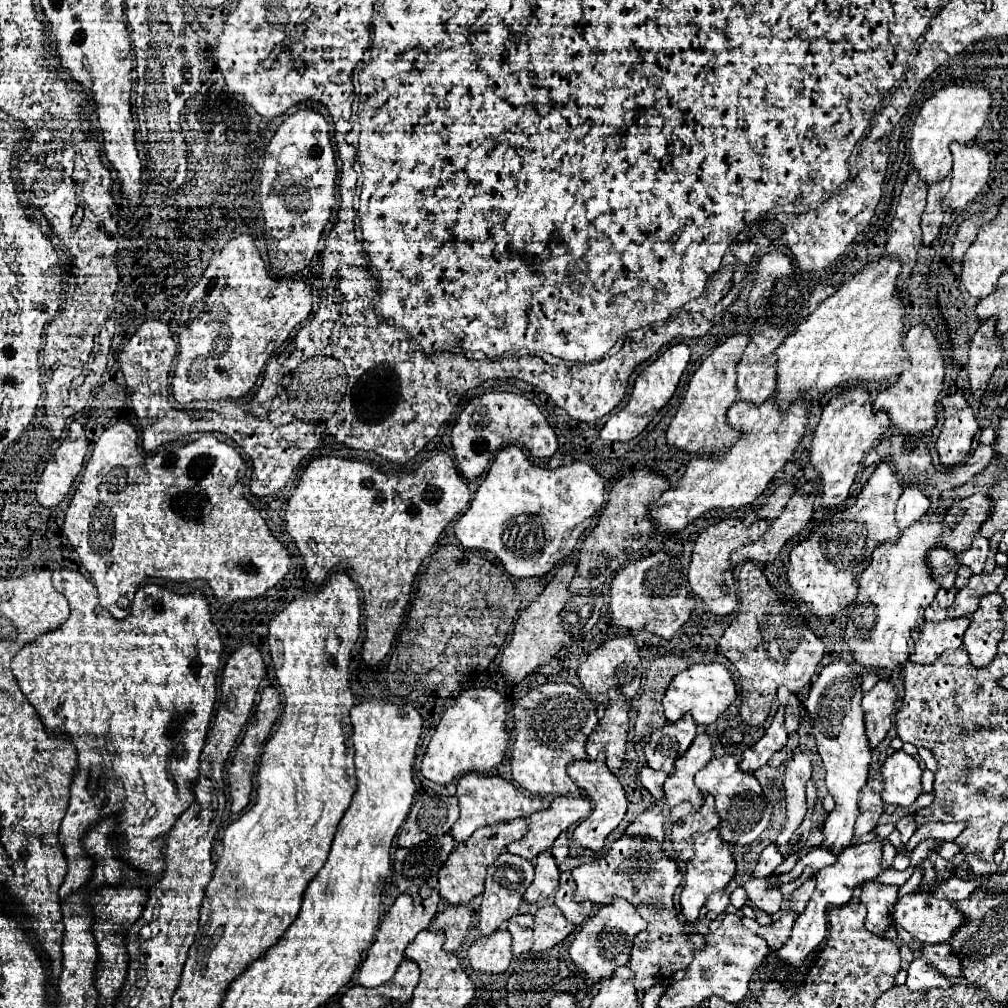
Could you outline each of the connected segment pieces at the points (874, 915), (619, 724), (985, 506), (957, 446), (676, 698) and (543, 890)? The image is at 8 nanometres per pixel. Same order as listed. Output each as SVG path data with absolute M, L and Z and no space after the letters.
M867 881L863 883L863 893L861 893L861 905L867 909L867 919L865 927L875 933L883 935L883 931L891 925L889 919L889 907L897 901L897 885L883 885L879 881Z
M619 697L609 703L603 719L595 727L595 731L589 735L585 743L587 757L595 759L599 751L603 751L607 767L613 773L617 773L625 755L627 729L629 729L629 707L627 707L625 697Z
M985 491L959 499L955 515L953 515L953 507L945 515L945 529L943 529L945 535L941 535L939 547L949 549L955 555L965 551L971 545L973 537L977 535L981 523L987 519L989 509L991 503Z
M957 391L941 401L945 423L941 435L937 439L937 453L941 465L953 467L963 461L963 457L971 451L971 443L977 431L977 421L967 405L963 391Z
M719 663L693 665L673 677L673 681L669 683L669 687L663 695L663 709L665 709L667 721L671 721L671 723L679 721L685 713L691 713L695 723L709 725L735 701L735 697L737 697L735 679L727 667L723 667Z
M545 851L545 853L537 855L537 859L535 859L535 879L527 887L523 899L527 903L539 903L555 891L557 883L559 883L559 867L557 867L555 859L551 857L551 853Z

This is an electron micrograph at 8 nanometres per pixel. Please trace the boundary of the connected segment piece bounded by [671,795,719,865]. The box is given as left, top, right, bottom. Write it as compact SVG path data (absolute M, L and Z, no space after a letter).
M707 795L703 801L703 807L699 811L693 811L689 803L681 803L671 811L673 827L671 827L671 845L673 845L673 857L679 865L687 863L693 857L693 833L705 833L719 825L719 817L713 805L713 797Z

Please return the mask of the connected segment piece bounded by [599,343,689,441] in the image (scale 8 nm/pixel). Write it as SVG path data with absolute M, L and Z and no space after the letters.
M677 343L677 345L671 345L669 349L663 351L663 355L659 355L647 369L641 371L641 375L635 379L635 385L633 385L633 393L627 401L627 405L611 415L607 419L607 423L603 425L599 437L605 439L605 441L629 441L633 437L637 437L649 423L651 419L655 417L655 413L671 399L671 395L675 393L677 389L677 383L685 371L689 363L689 347L683 345L683 343Z

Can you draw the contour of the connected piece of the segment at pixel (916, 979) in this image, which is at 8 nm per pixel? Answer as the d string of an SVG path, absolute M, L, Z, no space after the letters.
M913 959L909 969L907 969L907 981L905 985L911 989L911 991L917 991L917 989L931 989L931 987L951 987L951 983L935 969L935 967L929 967L929 963L925 959Z

